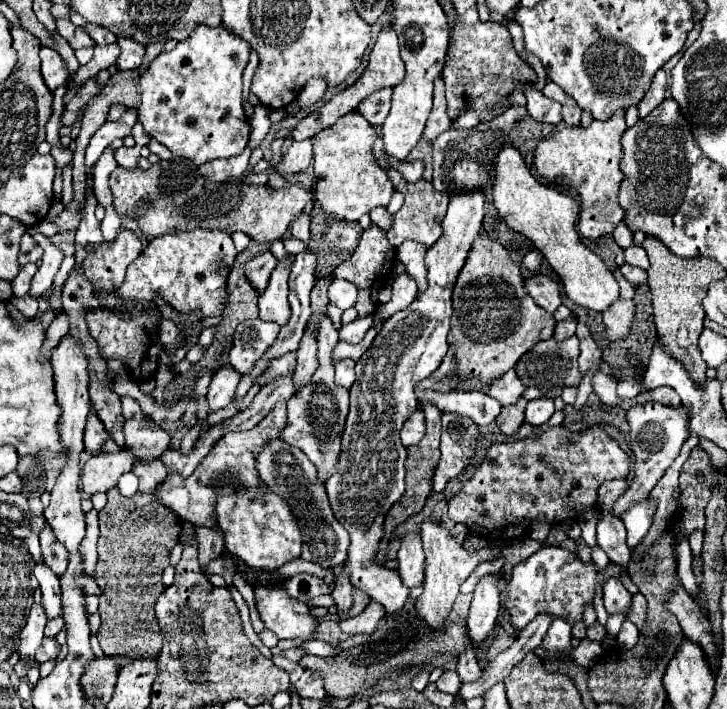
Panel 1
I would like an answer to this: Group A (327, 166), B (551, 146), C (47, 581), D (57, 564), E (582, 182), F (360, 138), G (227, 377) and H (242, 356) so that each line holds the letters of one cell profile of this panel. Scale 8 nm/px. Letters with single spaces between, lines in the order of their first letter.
A F
B E
C
D
G
H

